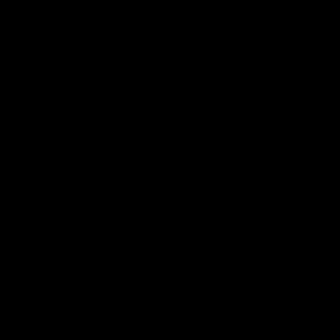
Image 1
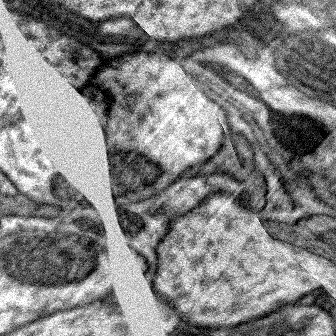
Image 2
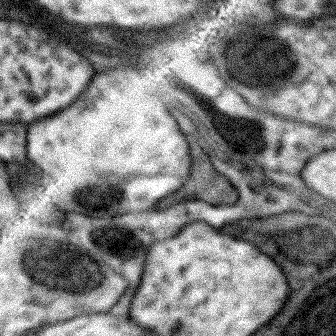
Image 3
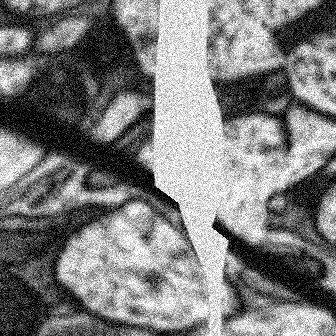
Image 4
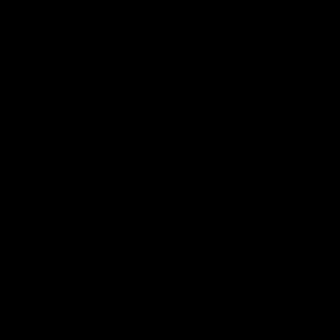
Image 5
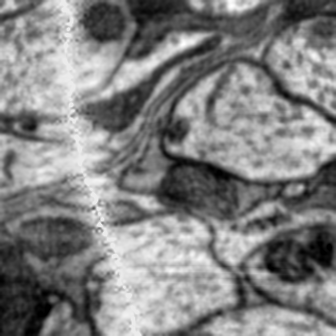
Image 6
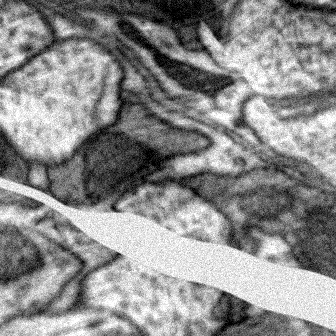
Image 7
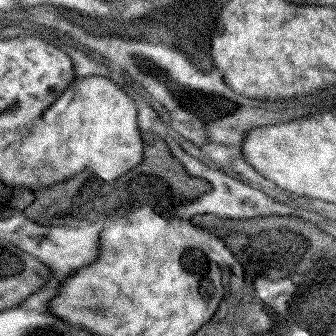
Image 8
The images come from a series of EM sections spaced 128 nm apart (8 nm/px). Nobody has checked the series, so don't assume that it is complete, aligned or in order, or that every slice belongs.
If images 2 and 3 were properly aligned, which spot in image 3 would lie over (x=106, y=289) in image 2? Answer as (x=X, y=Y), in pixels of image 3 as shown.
(x=125, y=301)

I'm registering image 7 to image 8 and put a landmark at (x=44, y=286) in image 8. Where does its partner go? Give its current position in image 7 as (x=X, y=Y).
(x=57, y=288)

